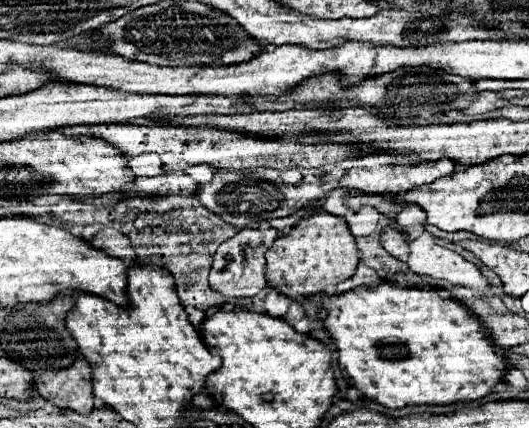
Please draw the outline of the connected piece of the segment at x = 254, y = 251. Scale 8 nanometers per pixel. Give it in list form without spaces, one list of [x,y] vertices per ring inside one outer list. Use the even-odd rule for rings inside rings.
[[[266,228],[266,230],[238,230],[232,238],[224,240],[216,254],[214,262],[210,268],[210,286],[226,296],[234,298],[246,298],[246,296],[256,296],[262,288],[266,288],[266,258],[264,254],[268,252],[270,244],[278,238],[276,228]]]

